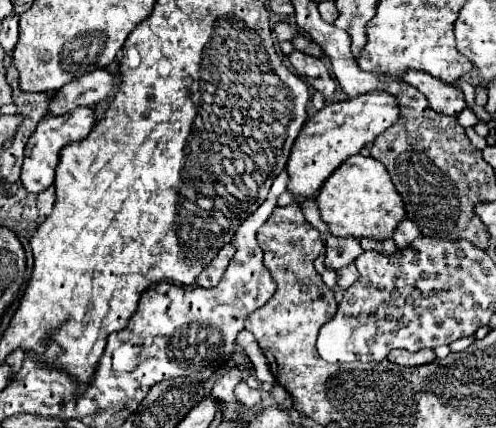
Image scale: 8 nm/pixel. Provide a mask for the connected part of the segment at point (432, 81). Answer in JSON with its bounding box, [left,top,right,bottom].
[401,69,465,117]

